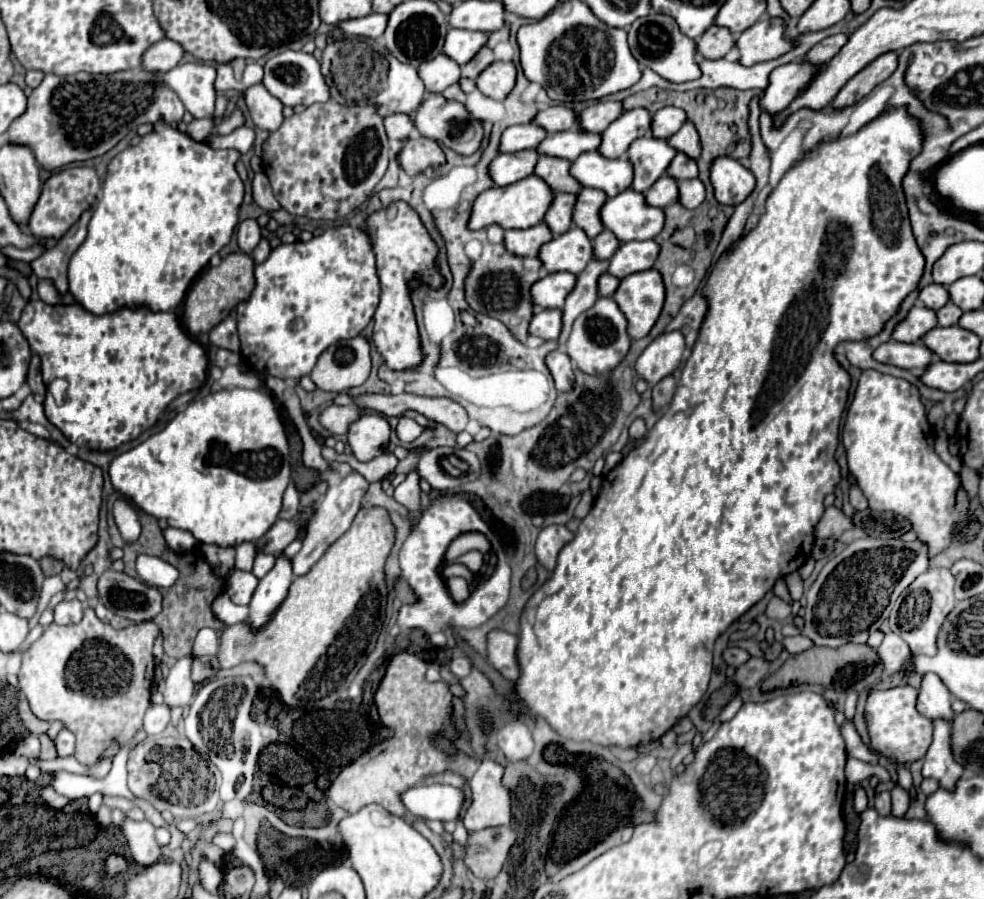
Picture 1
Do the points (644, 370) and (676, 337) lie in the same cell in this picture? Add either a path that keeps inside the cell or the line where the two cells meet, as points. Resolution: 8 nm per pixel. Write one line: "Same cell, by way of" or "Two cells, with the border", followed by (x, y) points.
Same cell, by way of (656, 350)

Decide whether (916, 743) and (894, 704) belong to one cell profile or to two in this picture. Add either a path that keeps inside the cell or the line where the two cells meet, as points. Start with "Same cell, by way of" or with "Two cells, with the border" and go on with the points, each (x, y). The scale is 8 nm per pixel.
Same cell, by way of (907, 721)

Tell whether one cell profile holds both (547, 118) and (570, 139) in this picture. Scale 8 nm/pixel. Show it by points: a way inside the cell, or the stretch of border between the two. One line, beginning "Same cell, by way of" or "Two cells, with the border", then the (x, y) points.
Two cells, with the border (548, 133), (562, 132), (565, 130), (572, 130), (573, 128), (580, 127)

